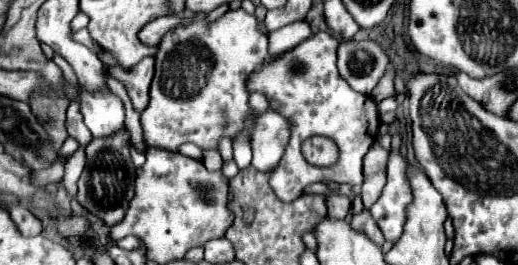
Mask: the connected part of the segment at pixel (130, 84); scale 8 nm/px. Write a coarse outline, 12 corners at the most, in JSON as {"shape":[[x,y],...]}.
{"shape":[[154,56],[132,68],[110,68],[128,90],[136,112],[148,106]]}

